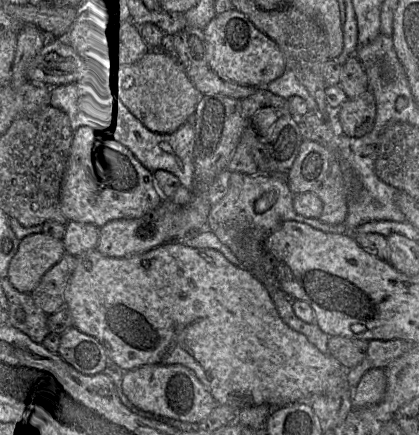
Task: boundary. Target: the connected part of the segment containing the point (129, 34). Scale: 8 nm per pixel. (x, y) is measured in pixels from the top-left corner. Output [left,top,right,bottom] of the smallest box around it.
[111,8,149,62]

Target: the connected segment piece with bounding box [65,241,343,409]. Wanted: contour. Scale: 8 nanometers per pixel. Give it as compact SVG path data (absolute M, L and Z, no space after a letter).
M169 241L146 252L124 258L111 258L96 249L84 252L76 258L76 268L65 289L65 307L72 318L72 327L100 342L108 357L123 371L143 365L182 365L211 394L217 404L230 405L238 409L269 405L277 408L289 403L309 402L314 396L322 394L328 387L331 375L343 368L329 353L320 352L301 333L293 330L279 317L265 285L247 268L229 262L220 252L211 248L193 248L178 241Z

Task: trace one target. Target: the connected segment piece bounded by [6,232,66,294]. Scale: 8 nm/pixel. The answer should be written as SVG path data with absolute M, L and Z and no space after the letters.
M42 232L25 236L20 240L17 252L9 263L6 278L19 292L31 294L42 276L65 253L62 240Z

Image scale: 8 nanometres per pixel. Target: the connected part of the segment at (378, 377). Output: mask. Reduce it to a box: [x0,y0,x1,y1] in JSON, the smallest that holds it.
[350,368,386,408]

